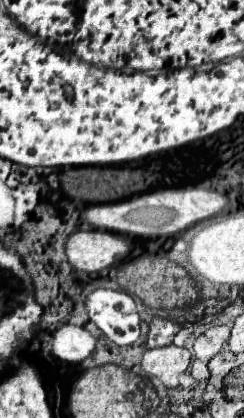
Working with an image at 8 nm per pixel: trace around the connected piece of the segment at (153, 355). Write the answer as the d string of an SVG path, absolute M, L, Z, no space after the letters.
M176 345L146 349L142 369L148 375L158 377L166 387L178 387L178 377L190 365L190 351Z

